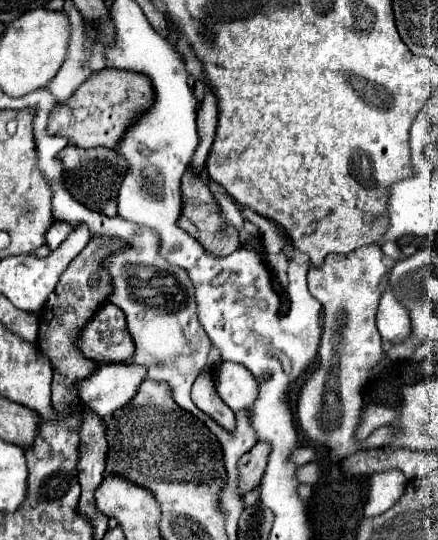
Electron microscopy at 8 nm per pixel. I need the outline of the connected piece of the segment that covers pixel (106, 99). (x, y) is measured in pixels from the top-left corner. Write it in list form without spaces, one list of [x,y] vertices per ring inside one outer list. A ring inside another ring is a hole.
[[[104,68],[98,73],[92,73],[68,101],[58,103],[52,109],[46,129],[52,135],[66,137],[68,143],[76,147],[114,147],[124,135],[124,129],[138,117],[140,111],[152,103],[152,97],[152,85],[148,77],[142,77],[140,73]]]

